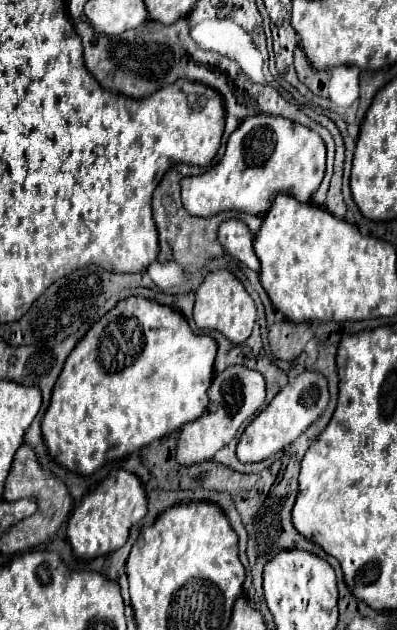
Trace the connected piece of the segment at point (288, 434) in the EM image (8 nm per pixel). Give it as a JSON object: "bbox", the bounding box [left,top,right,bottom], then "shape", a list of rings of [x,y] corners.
{"bbox":[237,372,329,462],"shape":[[[303,372],[293,382],[283,386],[275,398],[255,416],[255,420],[245,428],[237,444],[237,458],[241,462],[261,462],[271,458],[279,450],[287,448],[309,424],[313,424],[325,410],[329,402],[327,378],[319,372]]]}

